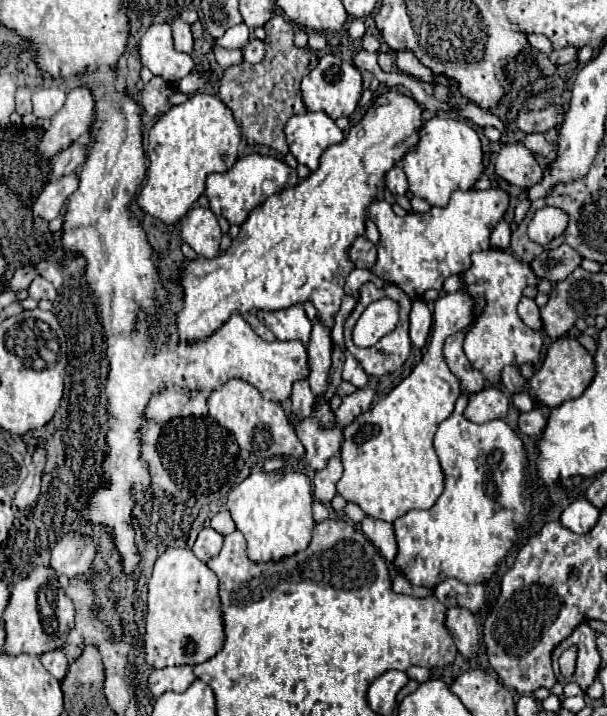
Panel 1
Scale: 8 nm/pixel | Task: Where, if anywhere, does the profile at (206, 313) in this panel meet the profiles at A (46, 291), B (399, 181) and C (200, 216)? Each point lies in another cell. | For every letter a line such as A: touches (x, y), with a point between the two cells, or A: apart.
A: apart
B: touches (388, 172)
C: touches (209, 258)

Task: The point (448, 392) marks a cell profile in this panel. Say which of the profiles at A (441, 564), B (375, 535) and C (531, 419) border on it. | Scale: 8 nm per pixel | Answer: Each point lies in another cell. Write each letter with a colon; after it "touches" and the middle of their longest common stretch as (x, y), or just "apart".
A: touches (439, 464)
B: touches (378, 518)
C: apart

